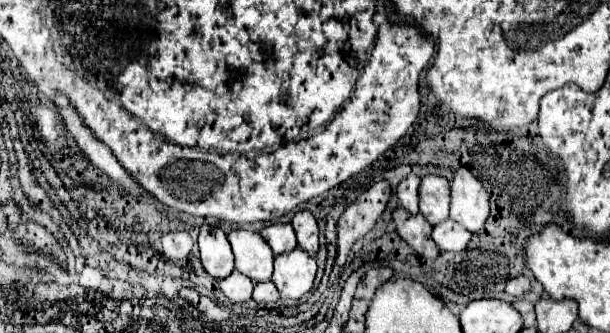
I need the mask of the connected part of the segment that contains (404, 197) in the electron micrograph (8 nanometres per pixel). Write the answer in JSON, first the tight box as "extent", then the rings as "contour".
{"extent":[396,175,420,213],"contour":[[[408,175],[398,183],[398,189],[396,189],[400,205],[410,213],[418,213],[418,193],[416,193],[418,185],[420,185],[420,177]]]}

